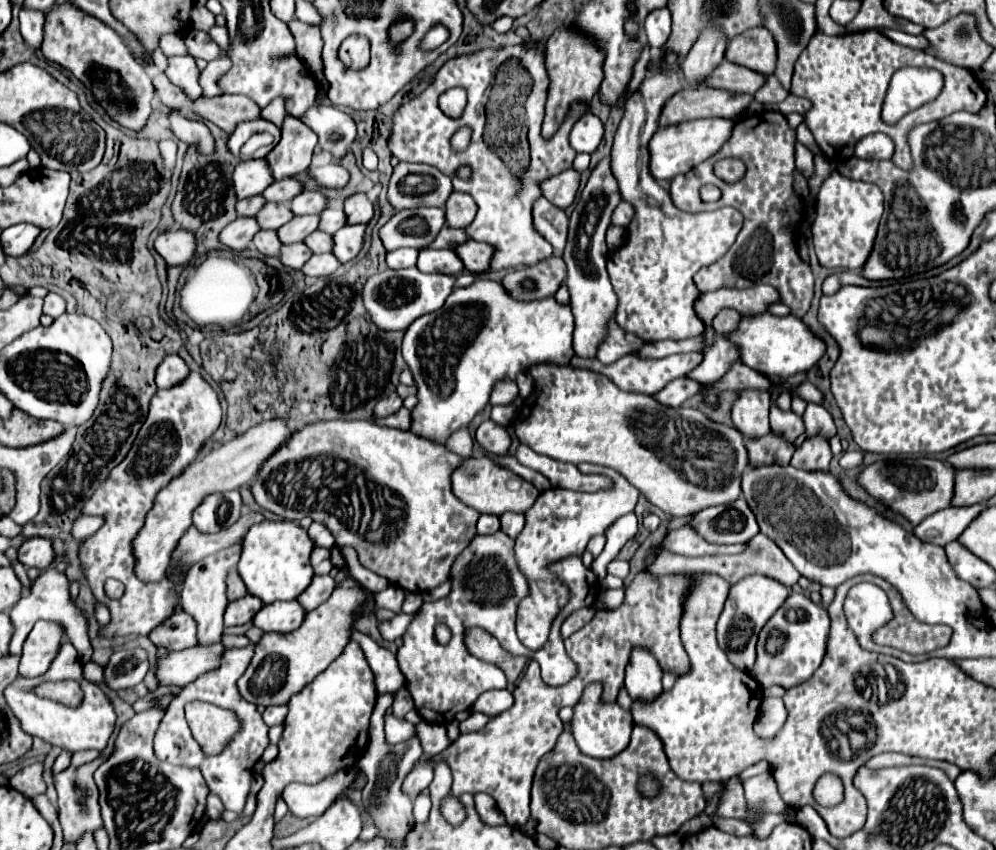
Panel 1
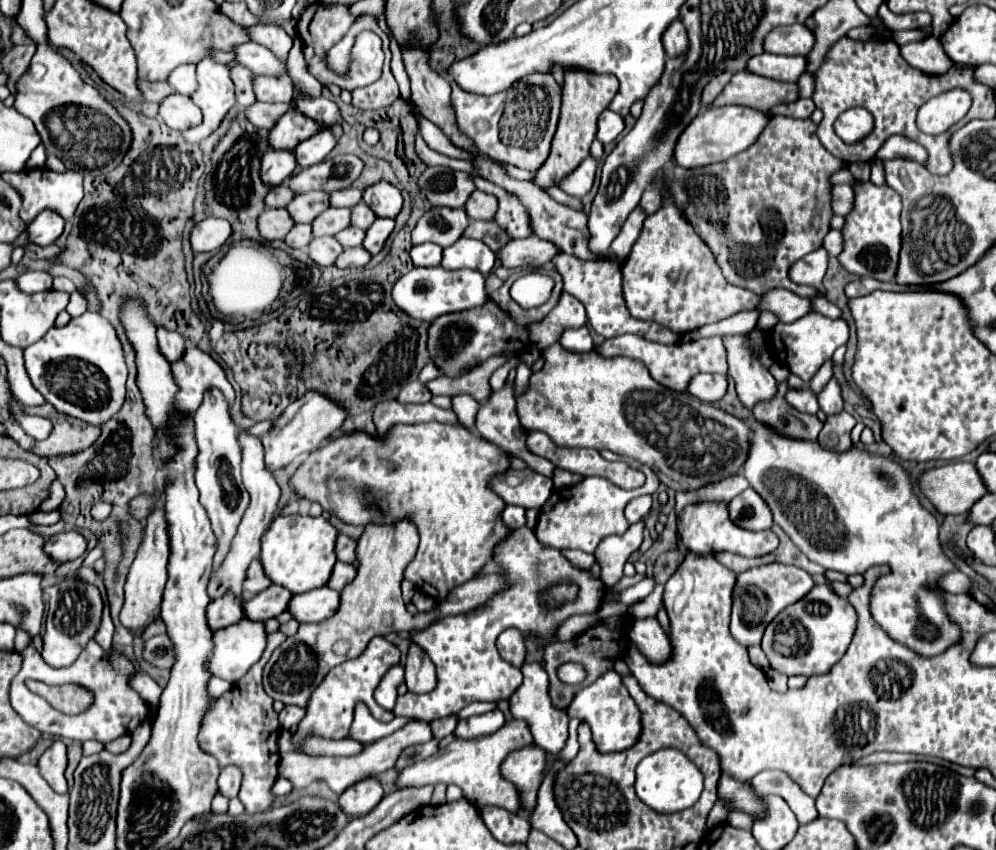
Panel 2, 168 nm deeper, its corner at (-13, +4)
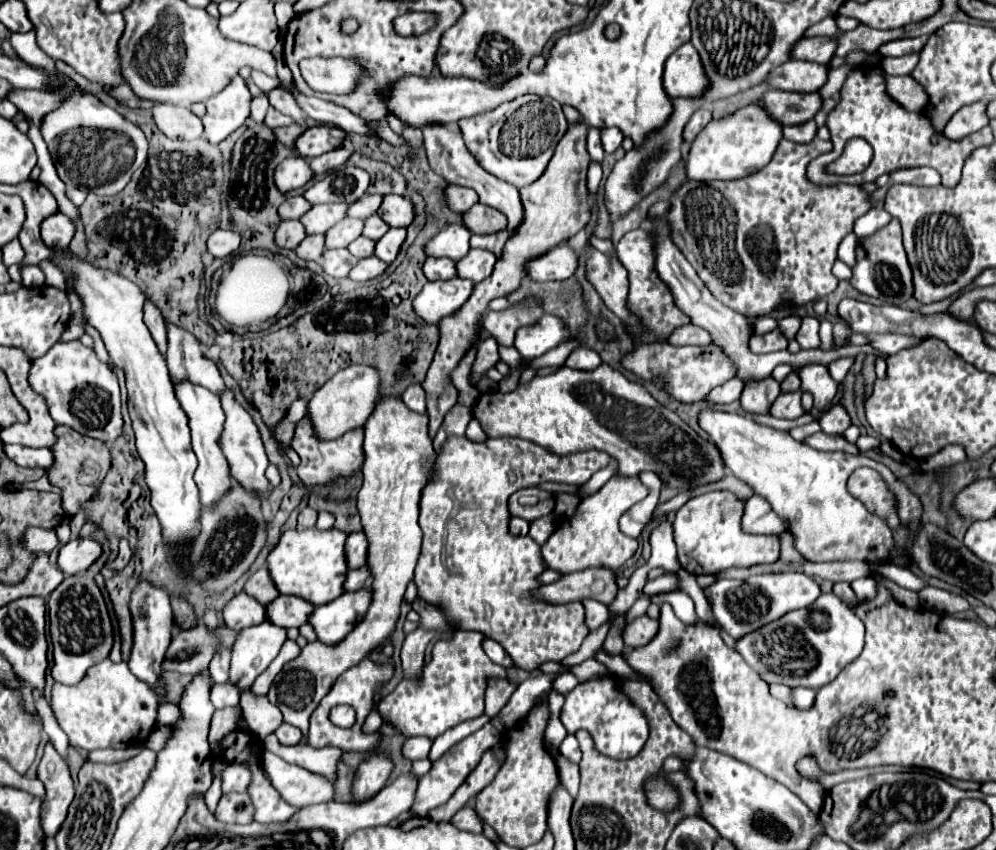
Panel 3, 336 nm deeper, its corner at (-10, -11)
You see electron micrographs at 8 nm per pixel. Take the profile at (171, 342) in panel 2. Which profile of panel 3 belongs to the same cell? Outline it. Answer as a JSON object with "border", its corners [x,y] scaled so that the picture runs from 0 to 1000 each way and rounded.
{"border":[[[149,353],[145,358],[145,379],[147,379],[153,398],[157,400],[157,407],[161,409],[161,414],[167,414],[167,409],[169,409],[169,405],[167,405],[169,402],[169,398],[167,398],[167,379],[165,379],[161,365]]]}

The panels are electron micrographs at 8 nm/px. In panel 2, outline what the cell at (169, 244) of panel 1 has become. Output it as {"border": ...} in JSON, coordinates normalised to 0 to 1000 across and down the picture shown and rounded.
{"border":[[[204,258],[192,272],[192,291],[196,298],[218,295],[232,279],[232,262],[226,258]]]}

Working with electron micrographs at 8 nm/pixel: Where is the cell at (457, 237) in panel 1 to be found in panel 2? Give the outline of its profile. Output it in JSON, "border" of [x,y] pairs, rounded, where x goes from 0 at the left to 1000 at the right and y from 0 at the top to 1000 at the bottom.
{"border":[[[475,260],[475,262],[471,262],[471,267],[467,269],[467,279],[485,281],[493,291],[495,298],[501,298],[503,291],[513,284],[509,272],[505,272],[497,260]]]}

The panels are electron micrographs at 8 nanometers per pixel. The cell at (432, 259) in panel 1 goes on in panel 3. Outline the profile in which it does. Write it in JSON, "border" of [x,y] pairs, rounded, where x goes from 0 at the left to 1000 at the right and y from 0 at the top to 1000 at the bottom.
{"border":[[[478,292],[458,308],[458,322],[460,327],[468,327],[480,334],[482,329],[488,329],[494,322],[496,311],[498,311],[498,301],[494,296]]]}

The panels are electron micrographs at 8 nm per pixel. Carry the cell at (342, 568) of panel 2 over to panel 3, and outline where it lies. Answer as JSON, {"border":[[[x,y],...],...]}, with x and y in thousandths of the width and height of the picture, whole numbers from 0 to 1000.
{"border":[[[367,666],[361,668],[361,671],[351,671],[349,673],[349,682],[345,685],[345,696],[357,696],[357,694],[361,694],[365,689],[367,680],[371,680],[371,673],[369,673]]]}

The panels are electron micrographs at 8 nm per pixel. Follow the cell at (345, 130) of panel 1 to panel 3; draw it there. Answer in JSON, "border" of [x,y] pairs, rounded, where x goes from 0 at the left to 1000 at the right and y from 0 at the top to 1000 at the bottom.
{"border":[[[277,104],[277,106],[269,108],[269,118],[271,118],[271,122],[273,122],[279,132],[285,132],[287,136],[293,136],[295,144],[305,146],[305,132],[301,129],[301,125],[297,122],[297,118],[295,118],[293,111],[283,108],[283,106]]]}

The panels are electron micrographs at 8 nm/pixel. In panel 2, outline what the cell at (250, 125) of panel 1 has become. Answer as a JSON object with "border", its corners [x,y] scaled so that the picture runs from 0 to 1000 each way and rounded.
{"border":[[[290,128],[282,142],[272,152],[272,173],[276,175],[296,175],[302,166],[308,161],[314,161],[316,156],[324,154],[326,147],[320,147],[320,142],[306,138],[304,133]]]}

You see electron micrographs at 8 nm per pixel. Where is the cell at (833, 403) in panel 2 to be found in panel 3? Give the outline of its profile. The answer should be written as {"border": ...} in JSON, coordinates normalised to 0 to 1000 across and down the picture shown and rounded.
{"border":[[[811,428],[801,438],[801,442],[805,447],[805,459],[817,466],[817,480],[827,485],[841,461],[841,452],[833,445],[831,433],[827,428]]]}

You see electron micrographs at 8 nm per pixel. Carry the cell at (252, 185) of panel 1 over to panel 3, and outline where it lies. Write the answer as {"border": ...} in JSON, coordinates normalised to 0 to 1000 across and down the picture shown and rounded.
{"border":[[[291,184],[285,191],[281,191],[275,200],[275,212],[277,221],[281,226],[293,226],[301,219],[305,219],[309,212],[313,212],[313,200],[309,198],[309,188],[303,184]]]}

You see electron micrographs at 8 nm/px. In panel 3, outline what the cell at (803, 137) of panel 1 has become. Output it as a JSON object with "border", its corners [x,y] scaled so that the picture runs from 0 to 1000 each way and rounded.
{"border":[[[896,256],[888,268],[880,271],[878,275],[869,280],[861,280],[859,311],[855,315],[853,334],[869,348],[878,348],[886,355],[900,358],[900,360],[916,351],[916,320],[914,320],[914,311],[912,311],[912,304],[906,289],[904,261]]]}

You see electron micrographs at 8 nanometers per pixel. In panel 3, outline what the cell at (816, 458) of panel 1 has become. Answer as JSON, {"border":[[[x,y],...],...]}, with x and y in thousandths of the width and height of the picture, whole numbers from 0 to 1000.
{"border":[[[839,475],[831,485],[827,485],[821,496],[825,501],[825,508],[829,508],[833,513],[845,513],[849,508],[849,504],[853,501],[853,489],[849,487],[849,482],[843,475]]]}

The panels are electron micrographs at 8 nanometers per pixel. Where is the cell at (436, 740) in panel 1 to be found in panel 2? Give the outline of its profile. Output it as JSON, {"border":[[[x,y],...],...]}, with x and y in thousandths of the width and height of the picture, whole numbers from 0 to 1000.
{"border":[[[413,848],[409,851],[405,858],[393,862],[391,867],[385,867],[377,874],[372,874],[368,881],[364,881],[360,888],[354,891],[308,891],[308,888],[298,885],[290,885],[281,888],[279,913],[291,918],[295,926],[307,926],[316,919],[322,916],[326,919],[336,933],[344,933],[344,928],[356,924],[356,919],[370,914],[370,912],[379,912],[383,907],[395,905],[397,895],[401,893],[401,888],[405,886],[405,881],[413,879],[413,876],[421,876],[421,874],[429,874],[435,869],[433,855],[431,851],[425,848]]]}

